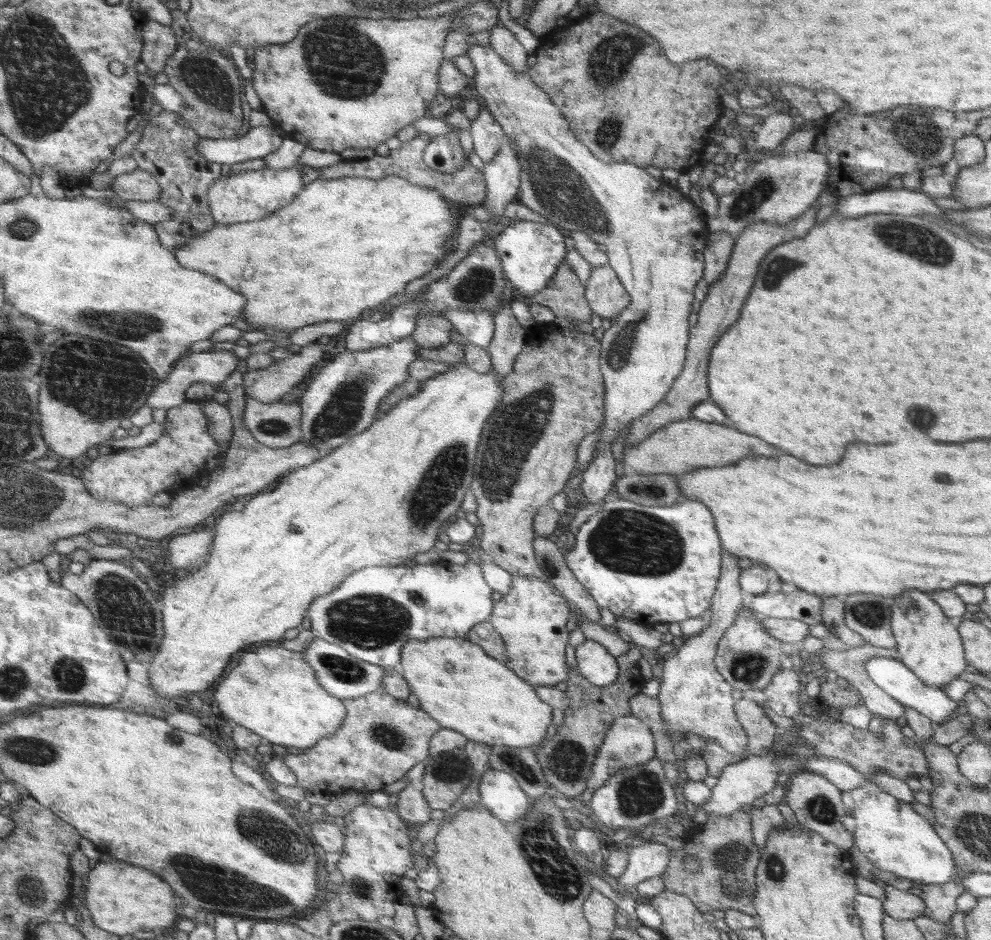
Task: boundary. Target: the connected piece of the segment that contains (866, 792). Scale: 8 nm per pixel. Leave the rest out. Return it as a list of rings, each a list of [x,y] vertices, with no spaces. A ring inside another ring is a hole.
[[[869,779],[860,787],[843,792],[843,803],[848,806],[856,826],[851,832],[854,846],[873,863],[875,868],[920,885],[945,884],[958,876],[954,855],[942,837],[910,803],[884,791]]]

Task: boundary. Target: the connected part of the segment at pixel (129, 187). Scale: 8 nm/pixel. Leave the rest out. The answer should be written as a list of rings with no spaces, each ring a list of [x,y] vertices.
[[[136,168],[132,172],[121,174],[113,182],[114,191],[124,200],[158,201],[164,188],[148,170]]]

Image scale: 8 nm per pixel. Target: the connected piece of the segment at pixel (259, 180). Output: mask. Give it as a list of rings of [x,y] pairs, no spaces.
[[[296,166],[286,169],[274,170],[264,167],[262,170],[251,170],[236,173],[232,170],[230,175],[216,179],[214,186],[210,187],[209,196],[212,204],[212,214],[219,224],[238,224],[252,220],[262,220],[288,207],[296,197],[303,192],[304,182]]]

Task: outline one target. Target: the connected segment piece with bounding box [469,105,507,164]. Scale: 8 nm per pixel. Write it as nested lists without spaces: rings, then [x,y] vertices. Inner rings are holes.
[[[481,105],[478,116],[471,121],[471,131],[474,151],[482,159],[484,164],[492,161],[500,147],[507,142],[502,125],[492,115],[488,107]]]

